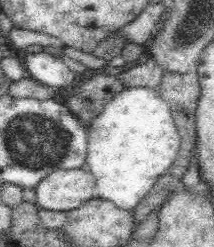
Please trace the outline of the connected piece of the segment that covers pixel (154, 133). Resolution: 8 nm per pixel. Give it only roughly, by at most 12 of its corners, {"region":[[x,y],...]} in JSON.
{"region":[[154,88],[116,94],[87,126],[99,197],[133,210],[180,136]]}

